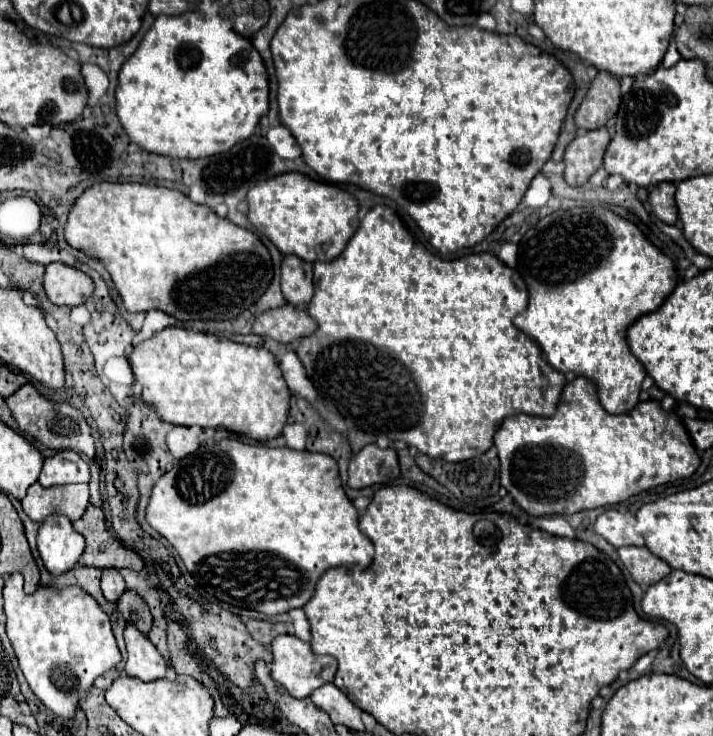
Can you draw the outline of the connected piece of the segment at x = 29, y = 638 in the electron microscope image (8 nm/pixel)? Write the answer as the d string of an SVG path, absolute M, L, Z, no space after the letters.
M11 575L3 589L7 635L19 659L19 667L41 703L55 715L71 719L83 695L87 695L97 677L117 667L117 643L111 631L109 617L79 587L61 591L37 589L27 595L21 575Z

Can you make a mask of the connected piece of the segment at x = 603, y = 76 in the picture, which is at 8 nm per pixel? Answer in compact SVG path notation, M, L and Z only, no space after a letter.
M599 73L593 79L583 103L575 113L575 125L579 129L603 127L609 119L615 117L619 101L621 101L619 79L609 73Z

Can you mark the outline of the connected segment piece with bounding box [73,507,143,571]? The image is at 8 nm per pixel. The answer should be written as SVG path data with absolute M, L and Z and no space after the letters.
M87 507L87 511L73 523L75 531L85 537L85 555L81 557L81 563L87 567L99 567L99 569L143 569L143 559L135 553L123 547L119 541L113 539L113 535L107 533L103 511L97 507Z

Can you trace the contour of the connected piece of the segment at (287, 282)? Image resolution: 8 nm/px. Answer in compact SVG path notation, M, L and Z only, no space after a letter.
M285 255L281 263L281 293L295 307L307 305L313 297L313 267L299 257Z

